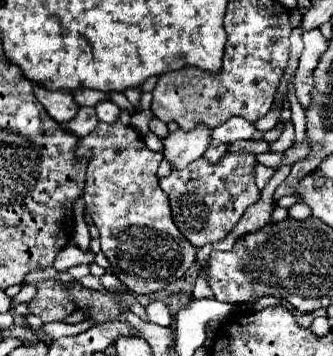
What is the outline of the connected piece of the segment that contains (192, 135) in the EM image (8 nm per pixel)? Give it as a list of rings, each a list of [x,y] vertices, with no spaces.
[[[197,126],[191,132],[177,130],[165,138],[161,154],[171,164],[173,170],[185,168],[203,156],[203,152],[209,146],[209,136],[211,130],[205,126]]]

